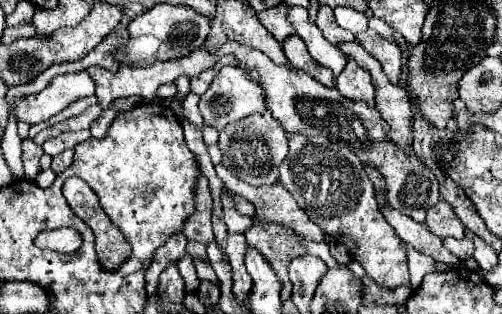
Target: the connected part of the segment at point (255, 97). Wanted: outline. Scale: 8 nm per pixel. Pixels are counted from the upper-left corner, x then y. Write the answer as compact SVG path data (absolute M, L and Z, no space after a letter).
M223 66L221 74L217 74L217 78L207 88L207 92L201 96L199 110L203 114L205 124L213 126L215 130L221 132L227 124L237 122L237 120L251 116L251 114L263 114L267 108L265 108L263 90L255 82L251 82L247 78L247 74L243 74L243 70L239 70L237 66Z

